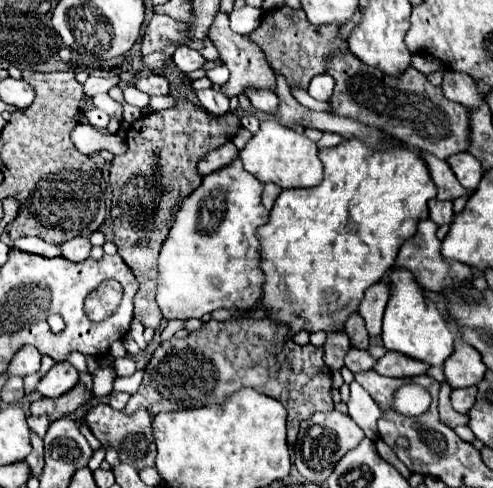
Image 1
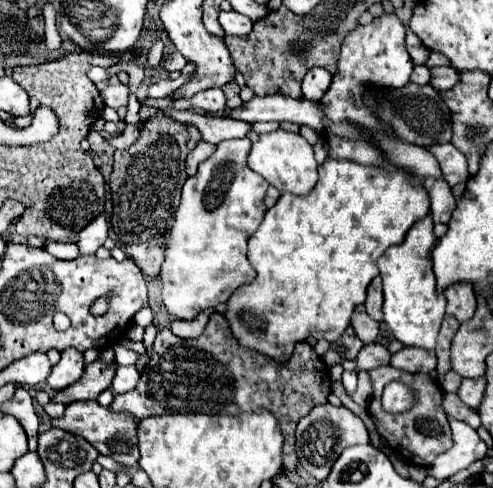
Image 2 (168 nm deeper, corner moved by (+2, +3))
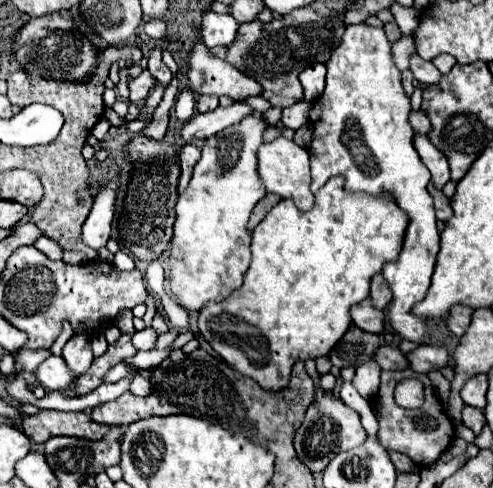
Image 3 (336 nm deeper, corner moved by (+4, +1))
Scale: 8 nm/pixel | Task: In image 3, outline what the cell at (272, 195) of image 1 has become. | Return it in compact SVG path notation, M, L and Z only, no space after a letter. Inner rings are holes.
M267 193L267 195L255 205L255 209L253 209L253 213L251 213L251 219L249 219L249 223L247 223L247 229L253 231L253 227L259 225L259 221L267 215L267 211L269 211L273 205L277 205L279 201L281 201L279 195L275 195L275 193Z

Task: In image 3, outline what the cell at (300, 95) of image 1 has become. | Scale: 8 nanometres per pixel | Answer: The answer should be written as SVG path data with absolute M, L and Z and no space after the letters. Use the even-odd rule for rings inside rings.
M349 25L339 47L327 59L327 85L321 97L313 103L309 119L313 125L311 155L311 191L315 193L333 175L345 179L347 191L369 195L389 193L395 203L407 213L409 225L405 231L403 251L397 261L383 269L393 291L389 321L405 339L421 343L425 335L423 321L411 313L411 307L421 301L431 285L435 257L439 253L439 231L435 225L433 199L427 191L431 179L413 147L413 129L409 125L409 97L401 85L401 71L393 63L391 43L381 27Z

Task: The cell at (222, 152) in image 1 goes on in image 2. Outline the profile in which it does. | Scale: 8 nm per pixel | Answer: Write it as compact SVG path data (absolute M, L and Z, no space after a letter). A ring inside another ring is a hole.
M199 141L197 147L187 155L187 173L189 173L189 175L197 173L199 163L203 163L205 159L209 159L209 157L215 153L215 149L217 149L217 147L211 145L211 143L207 143L207 141Z

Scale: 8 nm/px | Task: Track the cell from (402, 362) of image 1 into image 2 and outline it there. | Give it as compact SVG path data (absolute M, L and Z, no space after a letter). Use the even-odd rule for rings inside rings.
M403 347L395 355L391 355L389 365L409 373L433 373L437 367L437 357L435 357L435 351Z

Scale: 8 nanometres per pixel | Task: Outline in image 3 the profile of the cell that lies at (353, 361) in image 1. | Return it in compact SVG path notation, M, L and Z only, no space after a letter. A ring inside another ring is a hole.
M395 345L379 347L377 353L373 355L373 359L379 363L381 369L407 369L407 367L409 367L407 357L405 357L405 355L401 353L401 349L395 347Z

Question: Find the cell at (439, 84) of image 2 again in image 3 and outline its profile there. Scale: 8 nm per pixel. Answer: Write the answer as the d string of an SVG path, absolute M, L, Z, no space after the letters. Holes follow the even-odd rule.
M413 53L413 55L411 55L409 69L413 71L413 77L415 77L419 83L427 83L427 85L437 83L437 81L439 81L439 77L441 77L441 71L439 71L431 61L421 59L417 53Z

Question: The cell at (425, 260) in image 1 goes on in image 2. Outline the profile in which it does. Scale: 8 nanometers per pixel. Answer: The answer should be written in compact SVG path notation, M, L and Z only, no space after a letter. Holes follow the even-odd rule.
M455 283L445 289L447 297L447 313L457 317L457 321L467 321L473 317L477 301L471 283Z

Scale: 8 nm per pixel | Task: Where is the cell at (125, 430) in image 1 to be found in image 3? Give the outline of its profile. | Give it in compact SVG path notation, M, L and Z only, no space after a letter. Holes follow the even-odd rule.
M39 411L37 415L23 415L23 427L17 427L35 443L45 443L51 437L85 437L99 441L109 427L93 423L87 413L65 413L65 411Z

